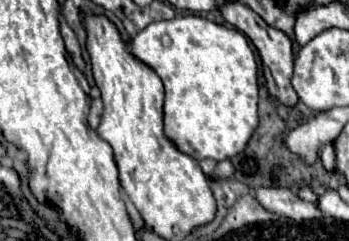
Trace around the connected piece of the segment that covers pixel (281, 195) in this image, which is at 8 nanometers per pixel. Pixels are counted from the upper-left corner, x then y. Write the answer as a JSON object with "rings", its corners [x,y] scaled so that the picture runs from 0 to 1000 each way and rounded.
{"rings":[[[736,780],[731,822],[771,880],[788,880],[834,913],[908,913],[926,896],[908,846],[862,830],[851,797],[822,788],[822,780]]]}

